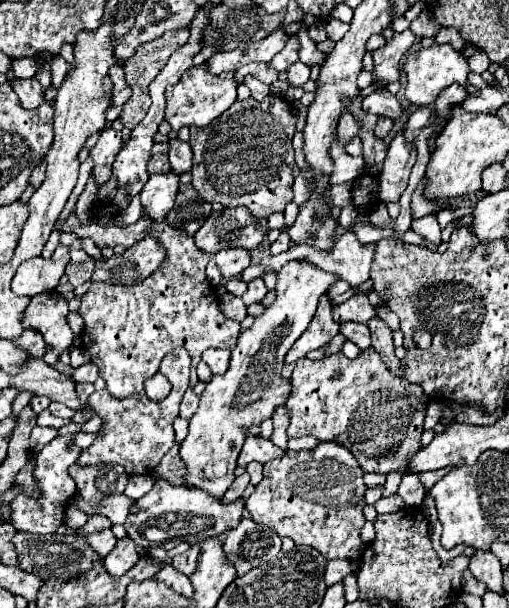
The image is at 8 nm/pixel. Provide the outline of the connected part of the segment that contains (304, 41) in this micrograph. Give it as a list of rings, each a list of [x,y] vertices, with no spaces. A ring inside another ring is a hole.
[[[301,22],[301,28],[299,28],[299,32],[295,34],[295,38],[299,40],[299,60],[303,60],[307,66],[323,64],[325,54],[315,48],[315,42],[313,42],[313,40],[309,38],[309,34],[307,34],[307,24],[305,24],[305,22]]]

